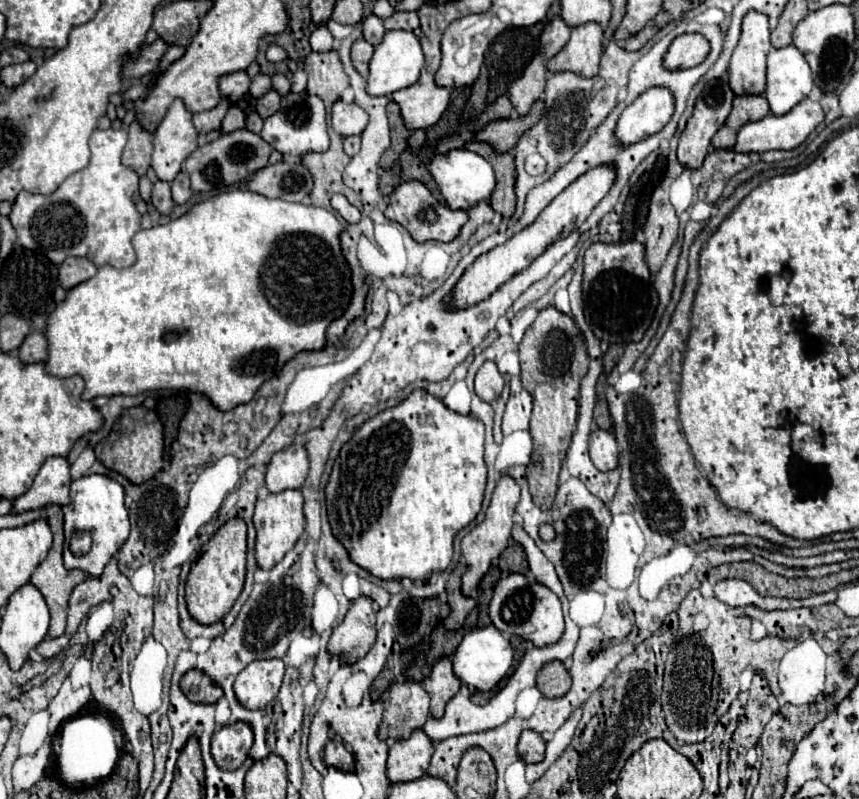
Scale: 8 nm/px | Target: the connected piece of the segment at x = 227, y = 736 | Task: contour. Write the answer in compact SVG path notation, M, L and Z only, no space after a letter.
M235 722L223 726L219 732L213 734L211 756L219 768L235 770L245 762L251 746L253 746L251 724Z

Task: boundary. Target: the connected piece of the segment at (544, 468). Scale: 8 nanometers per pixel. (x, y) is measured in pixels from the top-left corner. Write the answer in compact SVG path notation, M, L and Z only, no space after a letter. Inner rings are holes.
M553 306L539 312L537 320L527 328L519 344L521 384L533 398L531 438L533 454L527 466L527 482L533 502L541 510L549 510L557 492L557 476L569 448L577 424L579 386L589 368L589 356L583 336L577 332L571 316L557 312Z

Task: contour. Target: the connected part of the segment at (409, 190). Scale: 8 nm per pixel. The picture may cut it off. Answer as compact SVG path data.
M411 180L411 182L401 182L393 194L389 196L389 206L385 210L385 216L389 220L395 220L399 222L409 234L413 240L417 242L429 242L429 240L439 240L439 242L453 242L461 228L467 224L469 216L467 212L463 210L451 210L449 206L441 206L433 194L427 190L425 184L417 182L417 180Z

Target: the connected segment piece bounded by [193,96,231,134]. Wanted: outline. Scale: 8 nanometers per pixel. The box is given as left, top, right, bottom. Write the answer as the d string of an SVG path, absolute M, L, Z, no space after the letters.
M223 96L223 100L217 104L217 108L211 108L211 110L205 110L205 112L197 112L193 116L193 126L201 134L217 130L221 126L221 122L223 122L223 118L225 118L229 108L231 108L231 100Z

